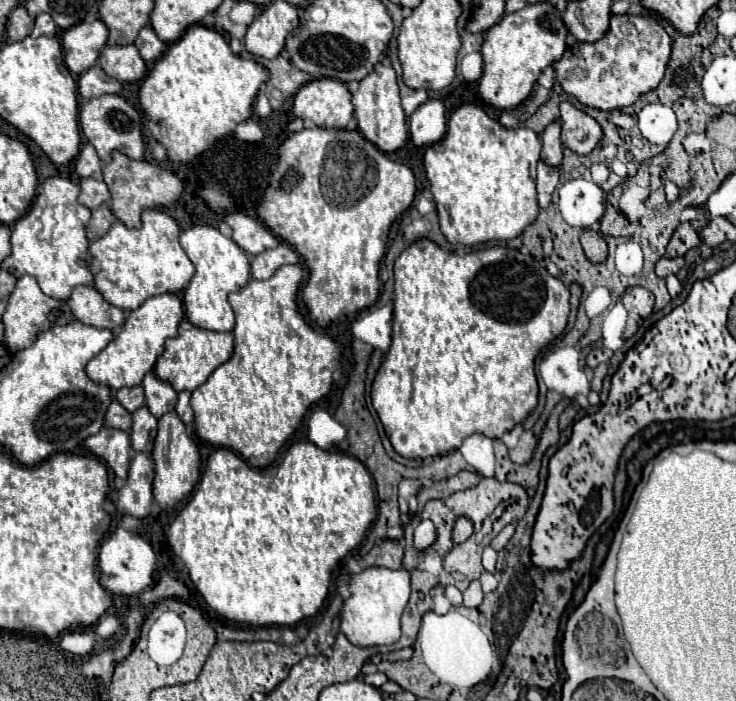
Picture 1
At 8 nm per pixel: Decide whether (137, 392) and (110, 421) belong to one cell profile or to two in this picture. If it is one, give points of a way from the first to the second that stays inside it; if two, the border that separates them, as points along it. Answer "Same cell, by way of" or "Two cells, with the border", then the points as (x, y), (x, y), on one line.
Two cells, with the border (115, 399), (119, 401), (119, 403), (121, 403), (121, 405), (123, 405), (123, 407), (127, 409), (127, 411), (130, 411), (133, 414)

